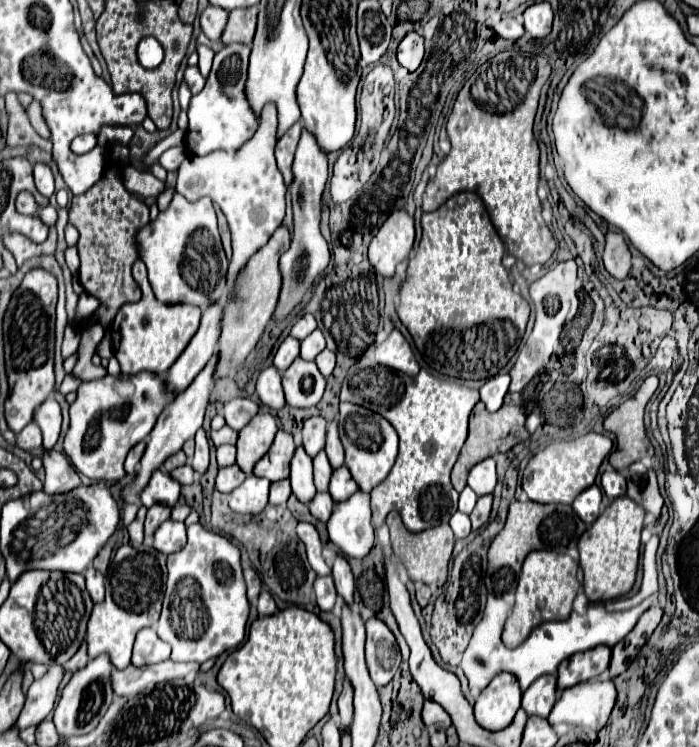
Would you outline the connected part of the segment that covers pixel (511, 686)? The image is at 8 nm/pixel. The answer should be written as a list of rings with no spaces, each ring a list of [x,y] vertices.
[[[502,671],[478,695],[474,703],[474,717],[484,729],[500,731],[512,723],[520,709],[520,699],[522,691],[518,681],[508,671]]]

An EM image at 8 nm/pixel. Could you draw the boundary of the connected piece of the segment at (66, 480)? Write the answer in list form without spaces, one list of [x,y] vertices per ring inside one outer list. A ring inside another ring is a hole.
[[[44,449],[42,453],[42,463],[44,463],[44,491],[54,495],[54,493],[66,493],[72,491],[74,487],[80,485],[80,477],[76,469],[70,465],[66,455],[54,449]]]

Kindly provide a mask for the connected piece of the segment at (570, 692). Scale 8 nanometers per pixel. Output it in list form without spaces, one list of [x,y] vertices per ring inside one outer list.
[[[592,679],[566,689],[562,697],[556,701],[548,721],[552,725],[568,723],[600,731],[610,717],[614,701],[616,701],[614,683]]]

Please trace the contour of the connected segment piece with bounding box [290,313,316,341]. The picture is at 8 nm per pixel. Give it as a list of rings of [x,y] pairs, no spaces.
[[[306,313],[306,315],[302,315],[302,317],[298,319],[298,323],[292,327],[290,335],[302,341],[302,339],[304,339],[306,335],[310,335],[314,329],[316,329],[316,319],[314,319],[310,313]]]

